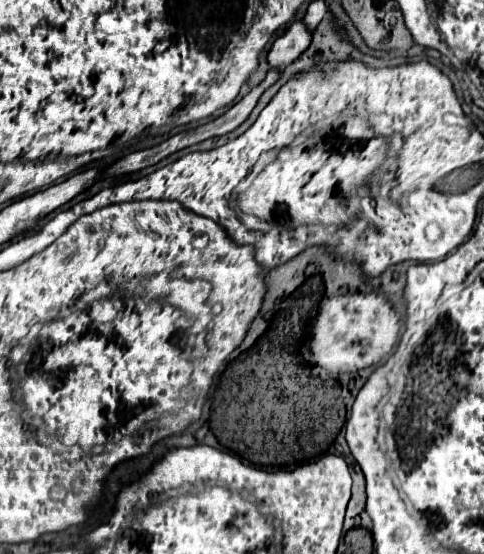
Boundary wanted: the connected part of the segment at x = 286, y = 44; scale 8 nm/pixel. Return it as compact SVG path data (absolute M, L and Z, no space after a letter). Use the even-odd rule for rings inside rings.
M293 22L287 32L275 40L273 48L269 50L269 64L271 68L285 68L289 66L303 50L307 50L311 42L311 32L305 28L303 22Z

